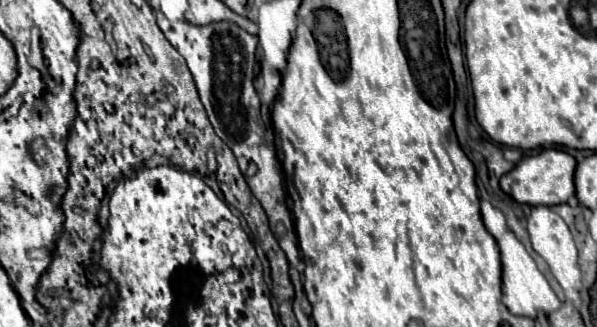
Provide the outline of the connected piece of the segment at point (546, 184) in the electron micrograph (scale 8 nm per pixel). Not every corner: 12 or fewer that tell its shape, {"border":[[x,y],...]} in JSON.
{"border":[[557,149],[523,157],[499,181],[517,203],[575,195],[575,159]]}

